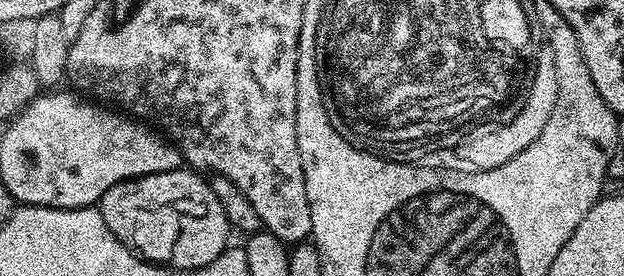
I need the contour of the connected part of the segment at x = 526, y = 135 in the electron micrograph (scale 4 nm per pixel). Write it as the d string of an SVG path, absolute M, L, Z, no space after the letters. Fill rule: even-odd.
M541 45L536 53L536 70L531 82L527 83L528 99L522 112L511 115L507 120L495 124L476 124L463 135L461 142L457 141L451 150L441 150L438 158L449 170L474 172L502 168L502 164L514 160L518 152L526 152L538 136L542 136L542 128L546 128L550 120L550 112L554 112L554 104L558 104L558 75L554 73L554 51L548 45ZM468 134L468 135L467 135Z

